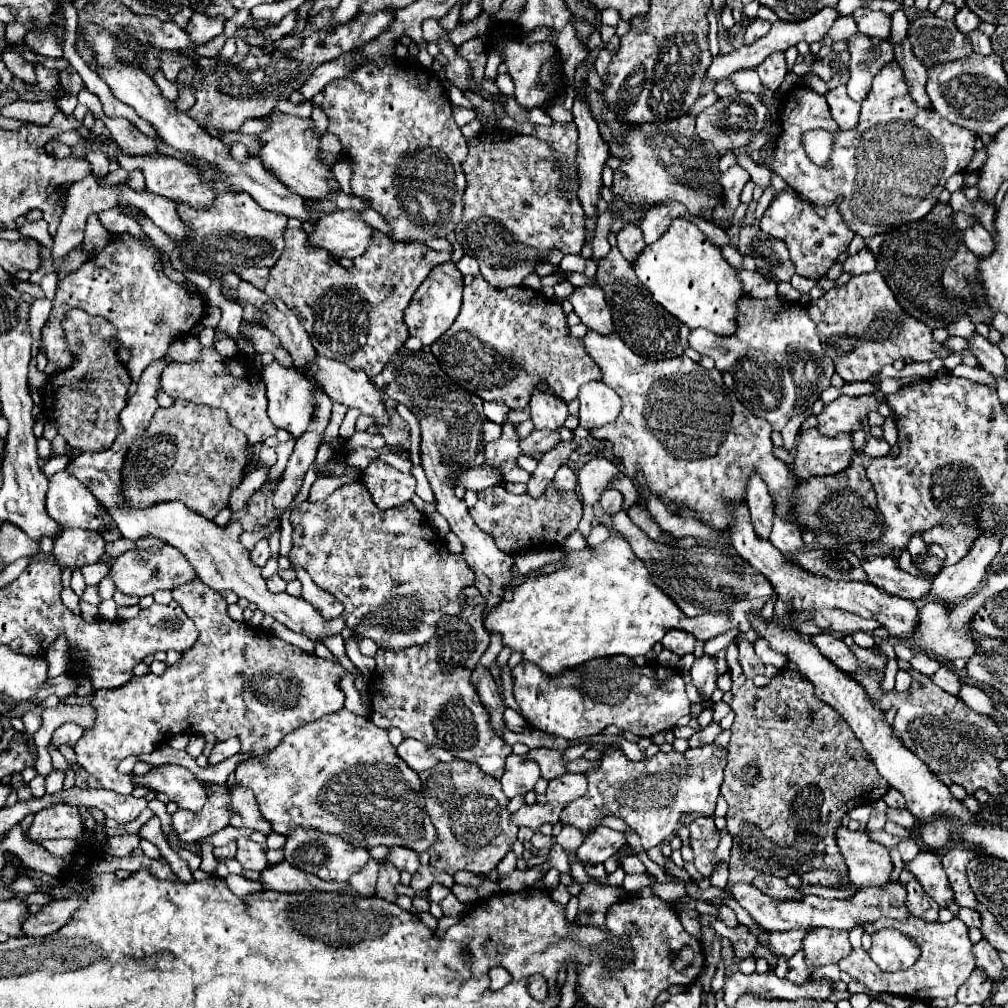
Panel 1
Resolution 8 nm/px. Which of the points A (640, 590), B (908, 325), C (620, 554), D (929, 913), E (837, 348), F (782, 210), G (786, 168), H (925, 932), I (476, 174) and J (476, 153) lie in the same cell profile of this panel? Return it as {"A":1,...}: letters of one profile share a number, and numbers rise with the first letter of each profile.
{"A":1,"B":2,"C":1,"D":3,"E":2,"F":4,"G":5,"H":6,"I":7,"J":7}

